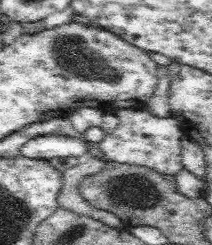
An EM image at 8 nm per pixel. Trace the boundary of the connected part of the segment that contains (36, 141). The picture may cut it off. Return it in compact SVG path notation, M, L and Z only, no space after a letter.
M39 136L27 141L18 148L18 154L34 159L47 159L55 157L88 156L87 146L77 138L64 136Z

